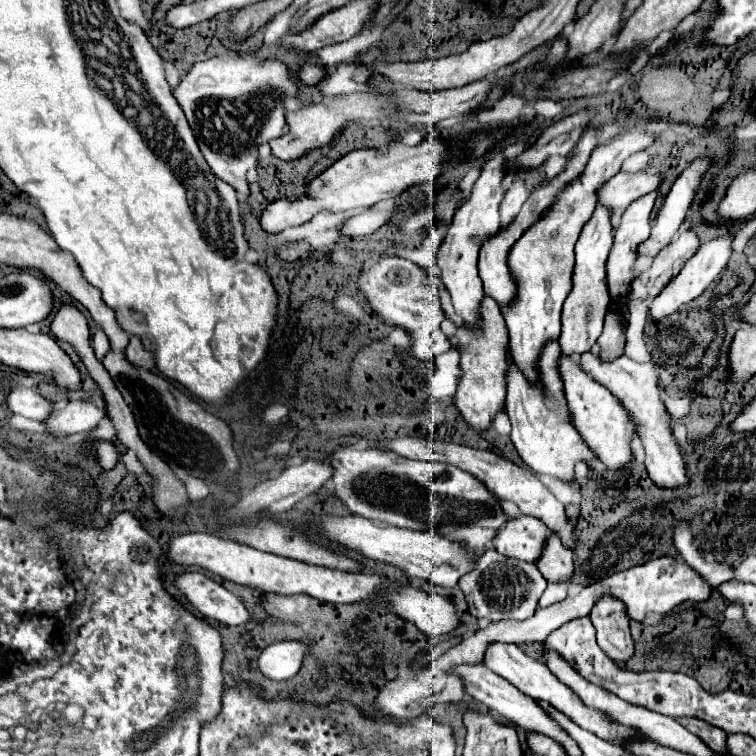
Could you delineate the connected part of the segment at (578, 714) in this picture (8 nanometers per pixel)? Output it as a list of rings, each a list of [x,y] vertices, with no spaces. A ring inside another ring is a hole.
[[[490,644],[488,652],[486,652],[486,666],[496,672],[500,678],[508,680],[510,684],[514,684],[520,692],[536,698],[536,700],[544,700],[548,702],[552,708],[556,708],[558,712],[562,712],[568,720],[572,720],[576,726],[596,734],[598,738],[614,744],[614,746],[628,746],[630,742],[644,742],[648,740],[648,736],[644,736],[644,732],[640,732],[634,726],[626,726],[616,722],[614,718],[610,718],[608,714],[604,714],[602,710],[590,708],[586,706],[566,684],[562,684],[544,664],[540,664],[538,660],[526,656],[518,646],[506,646],[506,644]]]

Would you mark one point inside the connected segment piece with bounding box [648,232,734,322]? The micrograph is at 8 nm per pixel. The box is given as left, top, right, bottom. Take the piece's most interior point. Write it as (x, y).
(712, 257)

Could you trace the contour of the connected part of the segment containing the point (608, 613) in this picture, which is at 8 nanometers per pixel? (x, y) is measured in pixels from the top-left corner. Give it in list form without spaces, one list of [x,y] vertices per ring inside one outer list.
[[[602,594],[594,602],[588,616],[598,632],[598,646],[614,662],[626,662],[634,654],[634,640],[630,636],[626,604],[616,596]]]

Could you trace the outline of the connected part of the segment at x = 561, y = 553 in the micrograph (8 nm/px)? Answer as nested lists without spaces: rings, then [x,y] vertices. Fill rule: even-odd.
[[[552,534],[548,552],[540,556],[540,564],[536,566],[548,582],[568,582],[574,576],[574,554],[560,544],[560,538],[556,538],[556,534]]]

